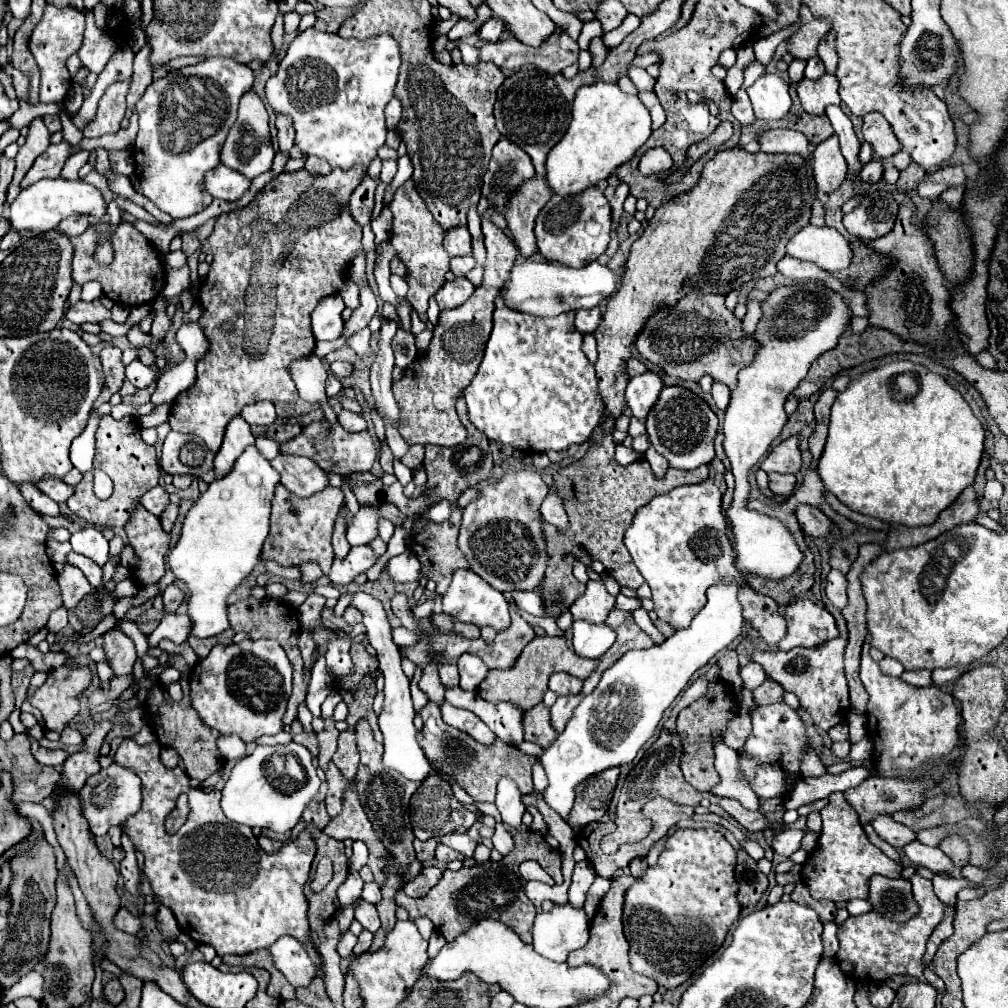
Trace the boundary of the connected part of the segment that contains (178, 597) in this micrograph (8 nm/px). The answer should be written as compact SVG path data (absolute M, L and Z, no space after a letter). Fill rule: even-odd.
M168 586L164 590L164 612L176 612L182 600L184 600L182 590L178 586Z

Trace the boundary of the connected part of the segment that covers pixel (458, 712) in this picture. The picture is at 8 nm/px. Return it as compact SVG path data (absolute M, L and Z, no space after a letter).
M444 700L444 702L440 704L440 712L442 712L442 720L444 720L446 724L450 724L450 726L466 732L466 734L470 734L470 736L472 736L474 740L478 740L478 742L490 744L490 742L496 738L496 734L494 734L476 714L472 714L472 712L468 712L468 710L456 708L456 706L452 706L450 702Z

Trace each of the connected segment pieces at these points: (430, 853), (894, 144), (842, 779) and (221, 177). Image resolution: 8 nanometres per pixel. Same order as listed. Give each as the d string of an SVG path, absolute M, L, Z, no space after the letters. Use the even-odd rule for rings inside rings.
M436 838L426 840L426 842L416 840L416 842L414 842L416 858L418 858L420 862L428 862L428 860L432 860L432 858L434 858L434 848L436 848L436 844L438 844L438 840L436 840Z
M872 112L864 116L862 134L864 134L864 140L872 146L874 156L882 160L894 156L902 148L902 144L896 140L892 132L892 126L886 122L886 118L880 112Z
M854 766L842 774L824 774L820 778L800 778L794 786L794 790L790 792L790 796L786 796L784 806L786 808L800 808L804 804L812 804L816 800L828 798L832 792L844 792L850 786L860 784L862 780L866 780L870 776L870 772L862 766Z
M222 164L212 168L206 176L208 192L214 198L220 198L220 200L226 200L226 202L240 200L248 192L250 184L252 182L246 176L242 176L240 172L232 170L228 166L222 166Z

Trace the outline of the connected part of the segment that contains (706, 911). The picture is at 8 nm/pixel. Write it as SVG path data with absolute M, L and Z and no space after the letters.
M714 828L676 830L672 836L668 836L658 864L648 868L646 874L638 878L626 892L622 922L626 940L630 944L630 964L634 972L656 980L664 988L676 988L684 984L698 968L702 968L702 964L722 946L730 926L740 914L734 866L734 848Z

